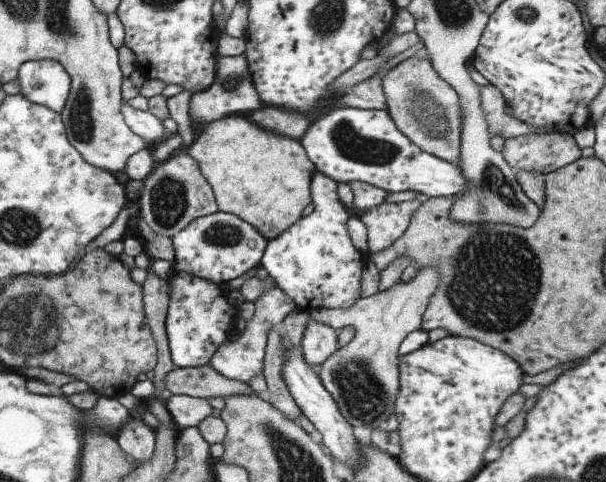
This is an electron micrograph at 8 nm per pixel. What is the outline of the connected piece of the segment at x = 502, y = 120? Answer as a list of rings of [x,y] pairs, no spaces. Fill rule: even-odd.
[[[480,86],[479,93],[480,106],[490,136],[500,136],[500,138],[506,140],[506,138],[516,138],[523,135],[548,133],[554,129],[534,130],[534,128],[530,128],[525,122],[504,114],[505,100],[495,86]]]

